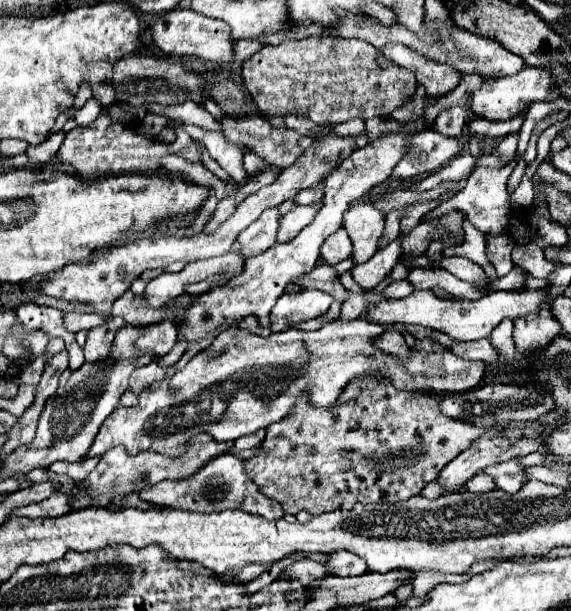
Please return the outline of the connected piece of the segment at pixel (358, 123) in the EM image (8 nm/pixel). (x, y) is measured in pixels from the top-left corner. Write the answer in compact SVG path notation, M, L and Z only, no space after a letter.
M351 119L351 121L347 121L347 123L335 125L335 129L333 129L331 133L337 133L337 135L345 137L345 135L361 135L361 133L365 133L365 131L367 131L367 129L365 129L365 121L363 121L363 119Z

